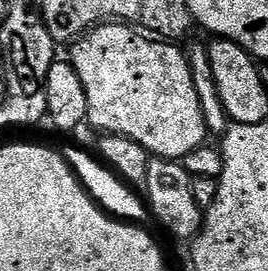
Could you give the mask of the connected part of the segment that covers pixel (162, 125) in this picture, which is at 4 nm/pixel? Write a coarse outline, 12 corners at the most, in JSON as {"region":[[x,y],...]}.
{"region":[[126,22],[70,45],[88,125],[182,161],[209,133],[182,47]]}

